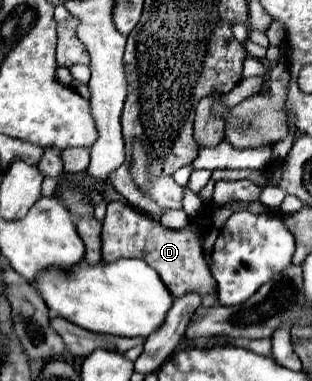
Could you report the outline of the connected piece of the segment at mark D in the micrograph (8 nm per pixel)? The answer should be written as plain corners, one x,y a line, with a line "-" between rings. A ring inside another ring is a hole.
109,202
107,216
103,222
103,262
113,262
119,258
139,258
145,260
151,268
157,270
169,292
179,298
187,292
197,292
201,296
213,292
217,282
213,280
209,266
203,258
203,238
205,228
203,220
191,220
181,230
171,230
161,226
157,220
149,218
147,214
133,210
125,202

